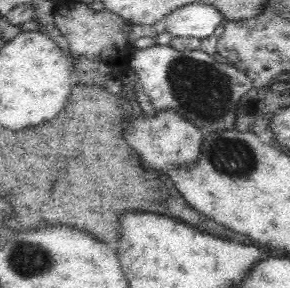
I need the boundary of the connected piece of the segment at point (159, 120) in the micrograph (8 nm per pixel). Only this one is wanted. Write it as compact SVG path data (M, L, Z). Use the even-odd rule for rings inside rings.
M163 110L153 117L135 115L135 119L125 125L125 141L131 149L137 151L143 165L157 173L168 175L168 171L173 168L188 168L199 163L204 135L197 126L193 126L173 110Z

